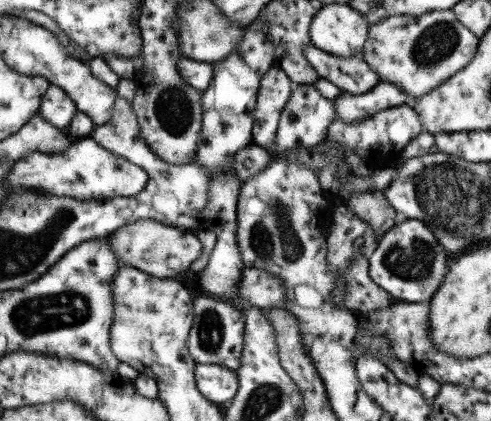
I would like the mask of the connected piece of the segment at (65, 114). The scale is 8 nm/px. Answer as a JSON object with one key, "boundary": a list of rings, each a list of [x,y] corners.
{"boundary":[[[51,84],[40,99],[40,116],[52,126],[66,131],[72,117],[77,113],[73,100],[59,86]]]}

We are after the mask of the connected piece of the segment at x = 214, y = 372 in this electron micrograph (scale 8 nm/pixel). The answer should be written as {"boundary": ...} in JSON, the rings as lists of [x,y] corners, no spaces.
{"boundary":[[[196,363],[195,381],[198,391],[216,405],[230,402],[239,387],[237,373],[218,364]]]}

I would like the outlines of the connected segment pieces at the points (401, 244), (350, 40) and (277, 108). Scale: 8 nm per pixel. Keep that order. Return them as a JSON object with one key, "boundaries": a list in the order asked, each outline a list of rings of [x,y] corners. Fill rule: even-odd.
{"boundaries":[[[[406,219],[400,224],[395,224],[385,232],[374,252],[368,256],[369,275],[397,301],[428,302],[440,288],[454,259],[438,242],[437,236],[421,220]]],[[[324,4],[310,23],[312,45],[339,58],[363,52],[369,24],[362,14],[345,4]]],[[[273,66],[260,81],[257,101],[253,112],[253,143],[266,147],[276,137],[280,117],[294,84],[277,66]]]]}

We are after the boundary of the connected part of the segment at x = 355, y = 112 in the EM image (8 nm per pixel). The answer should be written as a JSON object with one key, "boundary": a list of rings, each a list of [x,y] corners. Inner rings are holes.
{"boundary":[[[380,81],[370,91],[361,95],[344,92],[332,101],[336,109],[336,118],[344,123],[366,119],[380,109],[411,103],[408,93],[390,81]]]}

